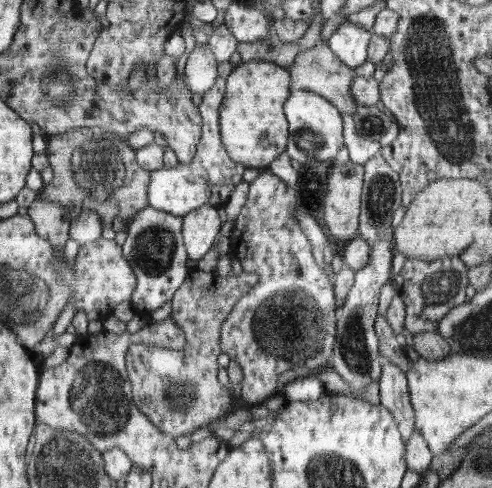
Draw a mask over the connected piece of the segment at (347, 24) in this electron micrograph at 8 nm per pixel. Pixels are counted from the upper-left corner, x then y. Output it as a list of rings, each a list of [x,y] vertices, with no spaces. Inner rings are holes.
[[[346,20],[332,33],[328,44],[334,55],[354,70],[366,62],[371,38],[371,30]]]

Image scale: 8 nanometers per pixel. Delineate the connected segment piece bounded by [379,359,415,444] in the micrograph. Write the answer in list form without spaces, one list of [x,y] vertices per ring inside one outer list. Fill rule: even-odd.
[[[394,362],[384,364],[379,378],[380,400],[396,419],[404,444],[415,430],[414,410],[407,390],[407,373],[402,372]]]

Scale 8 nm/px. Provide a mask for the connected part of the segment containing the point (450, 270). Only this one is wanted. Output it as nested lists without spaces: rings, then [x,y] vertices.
[[[452,255],[435,261],[407,258],[394,285],[406,306],[405,328],[414,334],[436,330],[446,314],[465,303],[470,284],[468,268],[459,255]]]

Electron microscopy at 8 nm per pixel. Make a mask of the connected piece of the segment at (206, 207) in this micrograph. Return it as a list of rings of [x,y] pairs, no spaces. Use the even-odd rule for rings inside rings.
[[[204,204],[183,218],[183,239],[189,259],[199,261],[208,257],[218,241],[223,223],[214,205]]]

